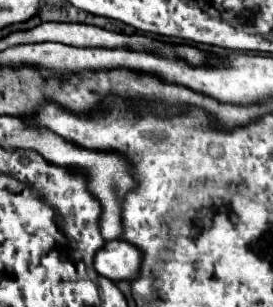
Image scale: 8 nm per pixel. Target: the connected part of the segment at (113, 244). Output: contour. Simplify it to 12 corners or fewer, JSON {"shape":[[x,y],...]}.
{"shape":[[107,241],[95,255],[99,275],[135,279],[141,251],[127,241]]}

